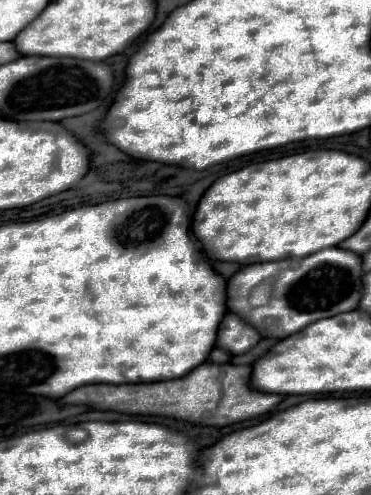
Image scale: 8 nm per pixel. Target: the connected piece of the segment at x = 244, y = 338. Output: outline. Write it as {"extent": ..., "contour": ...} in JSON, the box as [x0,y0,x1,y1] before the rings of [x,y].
{"extent":[217,312,261,354],"contour":[[[233,312],[225,314],[217,332],[219,348],[229,350],[231,354],[243,354],[253,346],[257,346],[259,340],[261,340],[261,334],[255,328],[251,328],[251,324],[247,324],[245,320],[239,320],[239,316],[235,316]]]}

